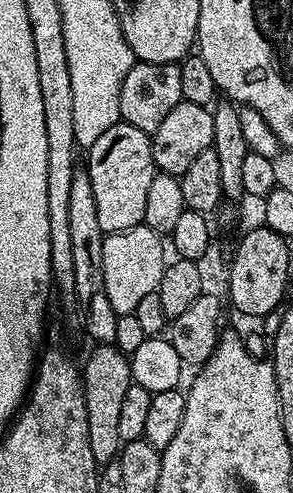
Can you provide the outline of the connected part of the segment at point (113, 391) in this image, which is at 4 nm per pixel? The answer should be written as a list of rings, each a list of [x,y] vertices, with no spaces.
[[[97,344],[94,349],[86,363],[83,362],[82,384],[85,387],[85,406],[88,412],[88,443],[94,461],[103,465],[115,460],[121,452],[121,404],[124,403],[125,392],[133,384],[133,379],[129,356],[119,351],[117,346]]]

